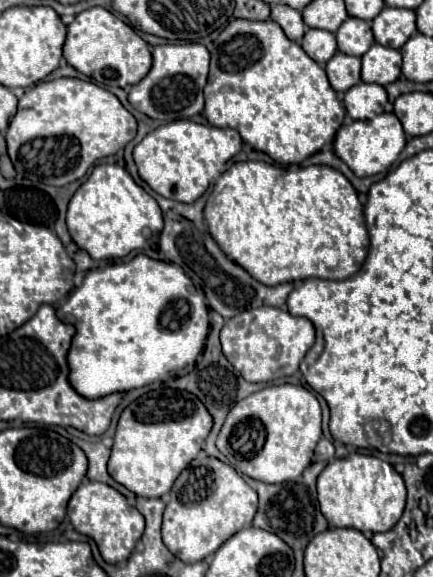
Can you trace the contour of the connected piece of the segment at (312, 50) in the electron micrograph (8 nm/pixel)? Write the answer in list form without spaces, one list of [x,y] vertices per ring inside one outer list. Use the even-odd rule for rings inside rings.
[[[307,29],[305,37],[301,41],[301,47],[319,65],[325,65],[337,53],[335,35],[329,31],[323,31],[323,29]]]

